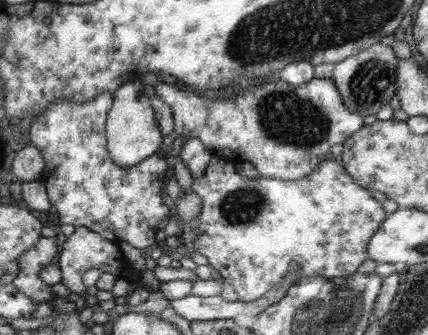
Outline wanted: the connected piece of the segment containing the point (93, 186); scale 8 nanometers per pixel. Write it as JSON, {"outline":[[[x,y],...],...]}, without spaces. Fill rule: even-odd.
{"outline":[[[112,93],[98,94],[93,100],[78,103],[58,98],[45,113],[32,119],[24,134],[24,143],[37,147],[44,158],[46,168],[40,181],[47,187],[50,203],[56,207],[62,224],[73,225],[75,228],[86,227],[108,241],[127,241],[132,247],[141,250],[154,243],[154,233],[157,233],[158,225],[170,213],[170,209],[160,199],[160,187],[164,185],[164,173],[168,173],[169,166],[164,157],[160,157],[160,151],[134,167],[120,167],[114,163],[105,131],[112,107]]]}

